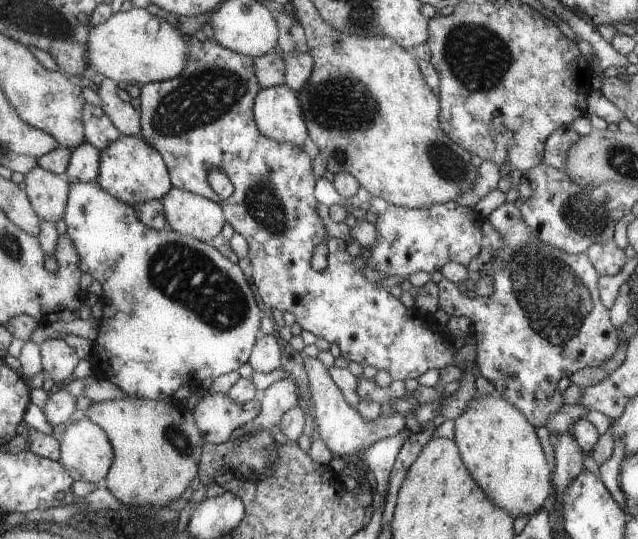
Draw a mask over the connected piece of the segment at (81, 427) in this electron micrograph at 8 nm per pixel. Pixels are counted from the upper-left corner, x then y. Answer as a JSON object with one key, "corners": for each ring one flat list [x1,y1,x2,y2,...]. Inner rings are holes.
{"corners":[[73,419,72,423,61,433,61,454,59,462,64,465,75,480,84,480,90,483,100,484,109,474,114,463,113,444,109,436,102,431,98,424,92,423,89,419]]}

